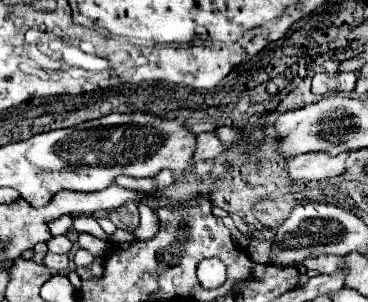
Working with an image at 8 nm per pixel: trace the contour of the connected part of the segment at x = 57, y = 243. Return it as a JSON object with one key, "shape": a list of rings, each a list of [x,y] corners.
{"shape":[[[54,236],[54,238],[48,242],[48,248],[50,248],[50,252],[54,252],[54,254],[66,254],[66,252],[72,248],[72,242],[70,242],[66,236]]]}

